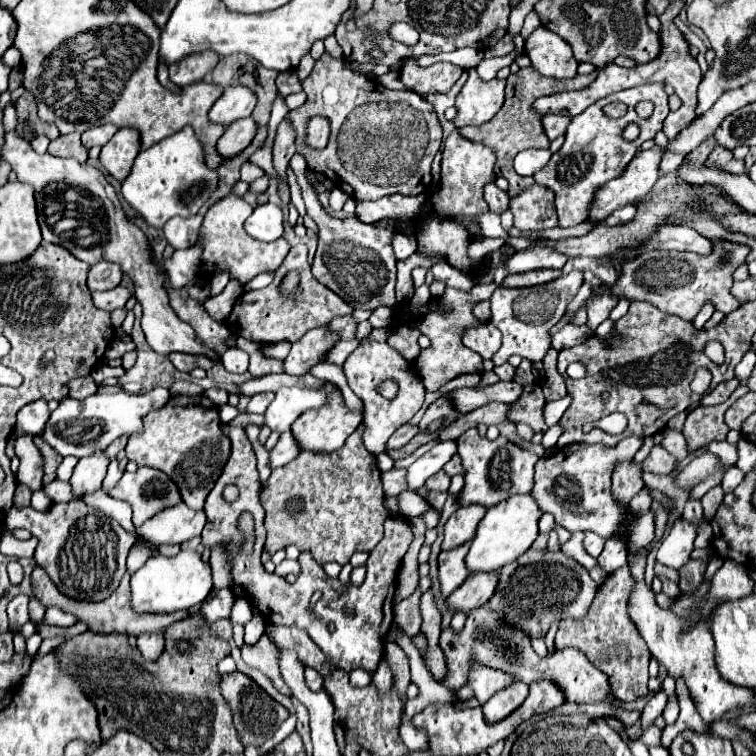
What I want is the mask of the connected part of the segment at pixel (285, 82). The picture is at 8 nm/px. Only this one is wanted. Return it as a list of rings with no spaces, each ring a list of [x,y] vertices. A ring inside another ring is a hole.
[[[289,70],[289,72],[281,72],[277,76],[277,90],[281,96],[287,96],[287,94],[293,94],[293,92],[299,92],[301,90],[301,80],[297,76],[295,70]]]

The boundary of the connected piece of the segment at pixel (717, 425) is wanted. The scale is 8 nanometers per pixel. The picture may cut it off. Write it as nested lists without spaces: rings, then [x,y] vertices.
[[[739,384],[737,390],[727,398],[727,402],[719,406],[699,406],[689,412],[685,426],[683,426],[683,436],[687,438],[689,453],[694,453],[707,446],[711,440],[725,440],[729,426],[725,424],[723,414],[737,398],[741,398],[747,392],[749,388],[745,384]]]

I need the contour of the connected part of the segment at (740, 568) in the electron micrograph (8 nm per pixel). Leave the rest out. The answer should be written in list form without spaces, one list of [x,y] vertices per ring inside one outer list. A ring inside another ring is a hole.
[[[725,560],[723,566],[715,572],[709,592],[705,598],[715,598],[715,600],[737,600],[753,594],[755,582],[751,580],[747,568],[743,564]]]

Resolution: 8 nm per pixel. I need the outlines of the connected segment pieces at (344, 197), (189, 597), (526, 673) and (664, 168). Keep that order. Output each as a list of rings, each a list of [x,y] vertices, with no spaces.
[[[335,187],[330,192],[329,205],[335,211],[342,210],[345,202],[349,199],[349,195],[343,192],[341,188]]]
[[[181,550],[177,556],[151,556],[133,576],[131,576],[131,606],[135,612],[155,612],[171,614],[175,610],[187,610],[199,604],[213,588],[211,566],[201,560],[201,554],[191,550]]]
[[[485,606],[473,610],[471,616],[467,616],[465,628],[459,634],[455,634],[451,628],[443,630],[441,638],[439,638],[439,646],[441,646],[441,650],[445,654],[445,662],[447,662],[447,676],[441,680],[441,684],[451,690],[457,690],[467,682],[469,660],[471,660],[471,654],[475,654],[477,660],[485,662],[491,668],[499,668],[499,670],[511,674],[515,680],[521,680],[525,684],[539,682],[539,680],[555,682],[563,690],[567,702],[607,702],[615,710],[617,718],[627,726],[633,726],[641,716],[639,710],[617,708],[619,700],[615,698],[615,694],[611,690],[609,676],[605,672],[597,670],[587,660],[587,656],[583,652],[579,652],[575,648],[567,648],[567,650],[555,650],[555,654],[551,658],[539,658],[535,654],[535,650],[531,648],[527,634],[503,624],[499,620],[499,614],[487,610]]]
[[[667,152],[667,154],[663,156],[663,160],[661,160],[661,170],[659,170],[659,174],[665,176],[669,170],[675,170],[675,168],[681,164],[681,160],[683,160],[683,156],[673,154],[673,152]]]

